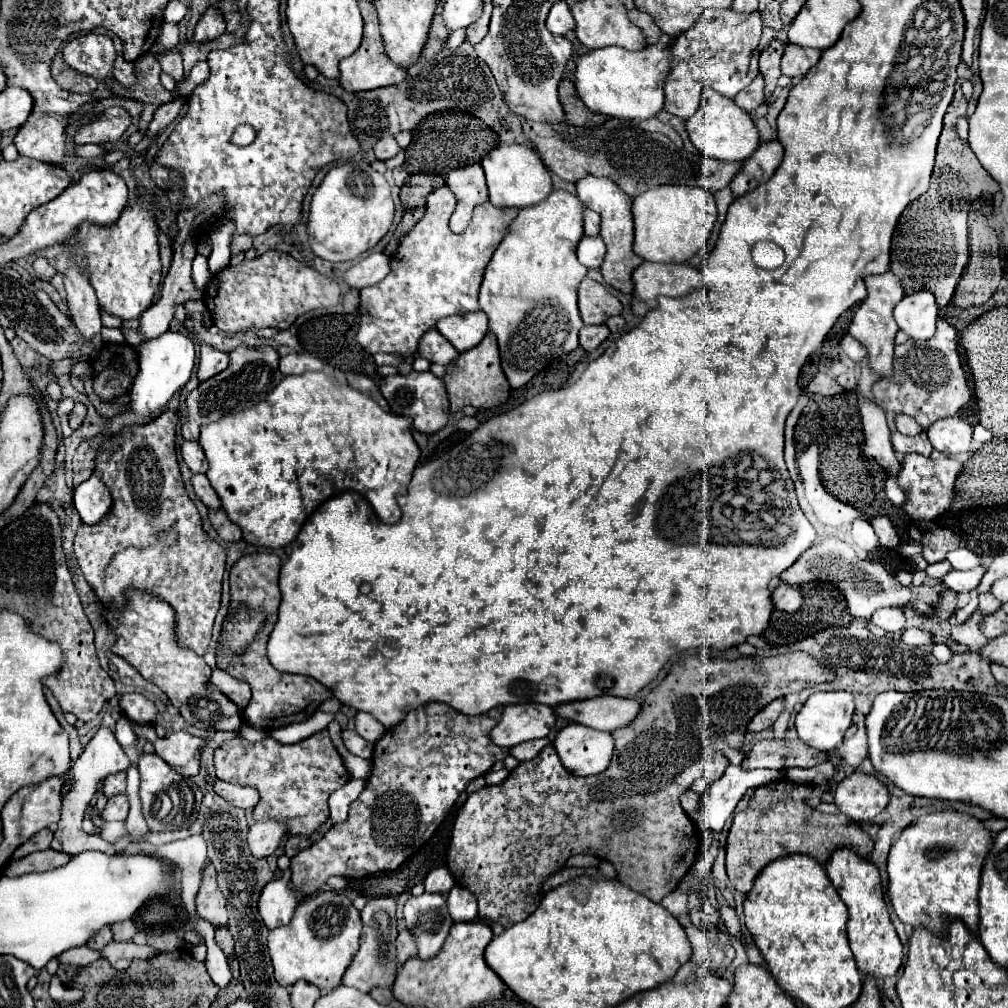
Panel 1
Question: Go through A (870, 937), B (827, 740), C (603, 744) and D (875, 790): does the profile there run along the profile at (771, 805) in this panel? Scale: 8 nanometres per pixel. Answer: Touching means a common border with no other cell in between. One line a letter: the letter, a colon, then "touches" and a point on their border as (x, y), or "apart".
A: touches (851, 849)
B: apart
C: apart
D: touches (850, 819)

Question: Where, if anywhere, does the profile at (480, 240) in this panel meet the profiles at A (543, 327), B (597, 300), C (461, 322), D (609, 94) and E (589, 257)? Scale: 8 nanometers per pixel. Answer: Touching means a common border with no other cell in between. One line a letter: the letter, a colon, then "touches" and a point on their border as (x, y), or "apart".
A: touches (491, 258)
B: apart
C: touches (456, 314)
D: apart
E: apart

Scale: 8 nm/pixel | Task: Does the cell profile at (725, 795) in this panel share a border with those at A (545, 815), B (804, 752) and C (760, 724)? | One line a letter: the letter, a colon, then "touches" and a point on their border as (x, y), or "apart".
A: touches (721, 776)
B: touches (761, 768)
C: apart

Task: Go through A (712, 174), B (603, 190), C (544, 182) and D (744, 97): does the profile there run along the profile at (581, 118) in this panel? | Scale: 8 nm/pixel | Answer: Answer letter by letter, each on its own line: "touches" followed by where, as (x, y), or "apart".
A: touches (576, 125)
B: apart
C: apart
D: apart

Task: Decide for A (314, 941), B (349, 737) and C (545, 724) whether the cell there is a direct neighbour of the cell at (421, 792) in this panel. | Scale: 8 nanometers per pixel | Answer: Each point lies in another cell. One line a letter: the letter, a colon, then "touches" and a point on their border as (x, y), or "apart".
A: touches (315, 892)
B: touches (372, 751)
C: touches (491, 729)

